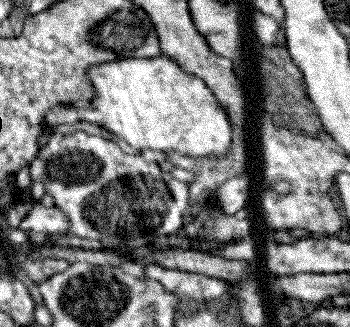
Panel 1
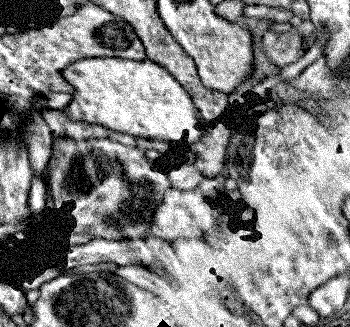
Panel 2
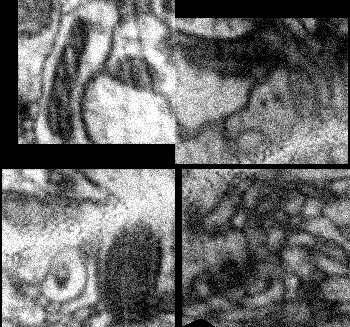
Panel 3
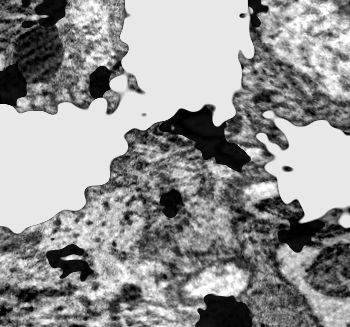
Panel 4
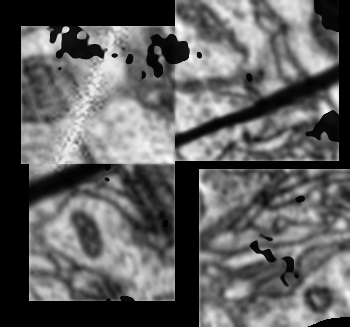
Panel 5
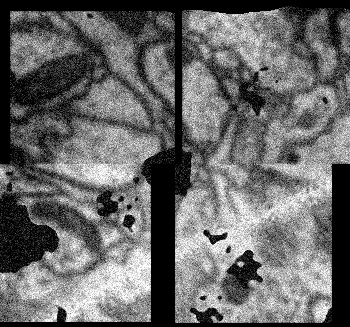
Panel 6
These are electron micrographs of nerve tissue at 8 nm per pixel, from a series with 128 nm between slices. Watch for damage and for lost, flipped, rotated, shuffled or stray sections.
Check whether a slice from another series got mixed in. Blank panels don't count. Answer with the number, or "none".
4

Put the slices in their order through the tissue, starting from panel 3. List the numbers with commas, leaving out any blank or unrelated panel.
3, 5, 1, 2, 6

